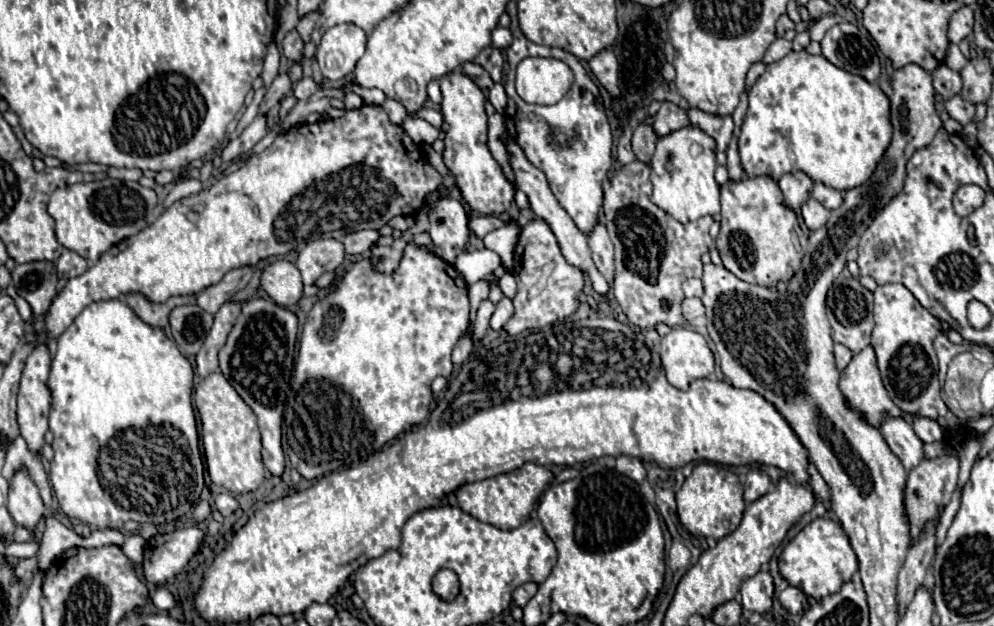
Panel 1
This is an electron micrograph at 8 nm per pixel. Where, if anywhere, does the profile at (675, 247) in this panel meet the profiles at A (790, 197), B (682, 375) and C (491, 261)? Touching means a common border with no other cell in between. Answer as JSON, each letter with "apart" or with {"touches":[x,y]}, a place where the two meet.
{"A":"apart","B":{"touches":[679,325]},"C":"apart"}

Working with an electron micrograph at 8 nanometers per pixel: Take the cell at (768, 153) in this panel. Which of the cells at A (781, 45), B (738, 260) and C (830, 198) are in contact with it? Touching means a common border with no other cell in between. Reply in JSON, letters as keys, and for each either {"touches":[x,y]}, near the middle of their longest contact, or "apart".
{"A":{"touches":[779,58]},"B":{"touches":[762,175]},"C":{"touches":[829,186]}}

